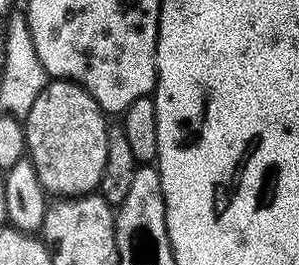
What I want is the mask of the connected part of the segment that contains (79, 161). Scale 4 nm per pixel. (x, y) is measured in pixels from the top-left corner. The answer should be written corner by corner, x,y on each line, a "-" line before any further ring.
52,79
44,84
42,93
34,97
34,105
30,105
28,114
23,116
24,145
26,158
34,165
34,173
38,173
38,181
52,197
75,197
91,195
102,181
102,169
106,165
106,141
108,140
108,124
106,113
90,97
85,87
80,87
70,79

